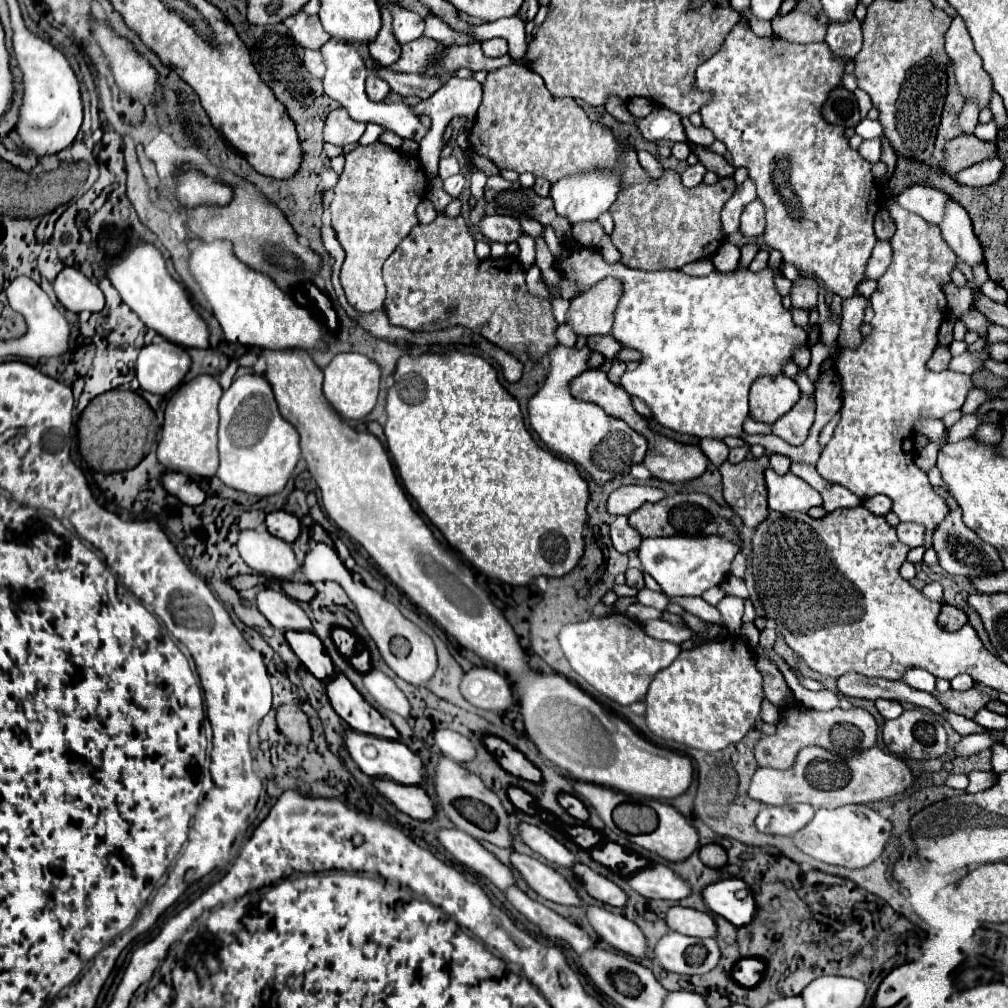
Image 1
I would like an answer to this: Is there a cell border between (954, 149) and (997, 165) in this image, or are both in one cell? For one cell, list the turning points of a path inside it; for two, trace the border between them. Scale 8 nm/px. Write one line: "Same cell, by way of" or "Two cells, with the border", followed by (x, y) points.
Two cells, with the border (954, 177), (959, 172), (965, 170), (965, 168), (970, 168), (983, 160), (997, 156)

